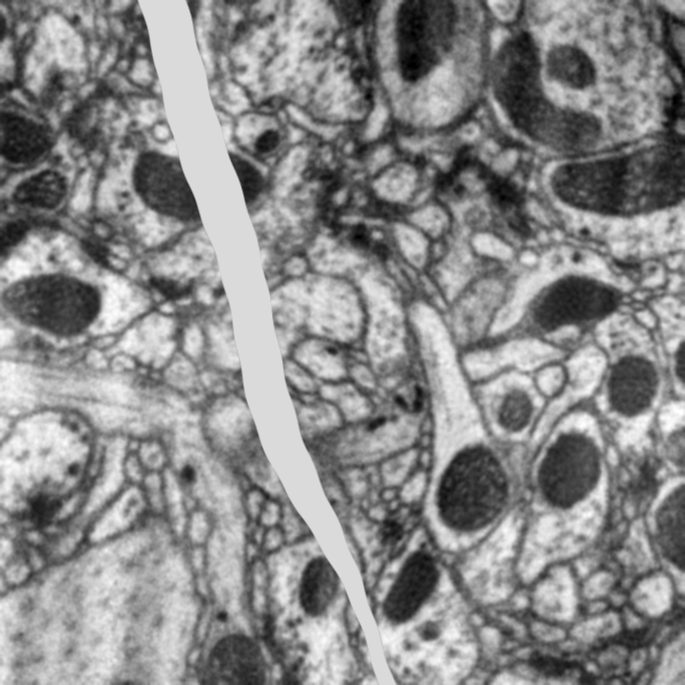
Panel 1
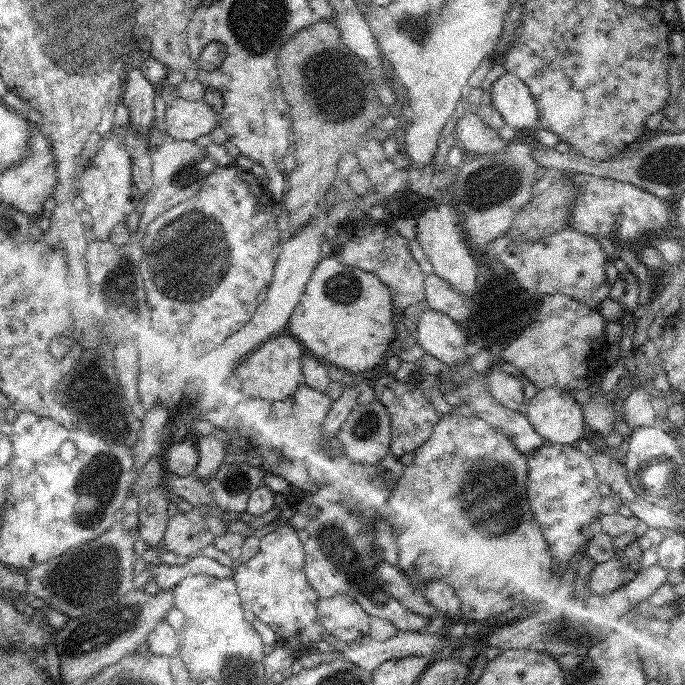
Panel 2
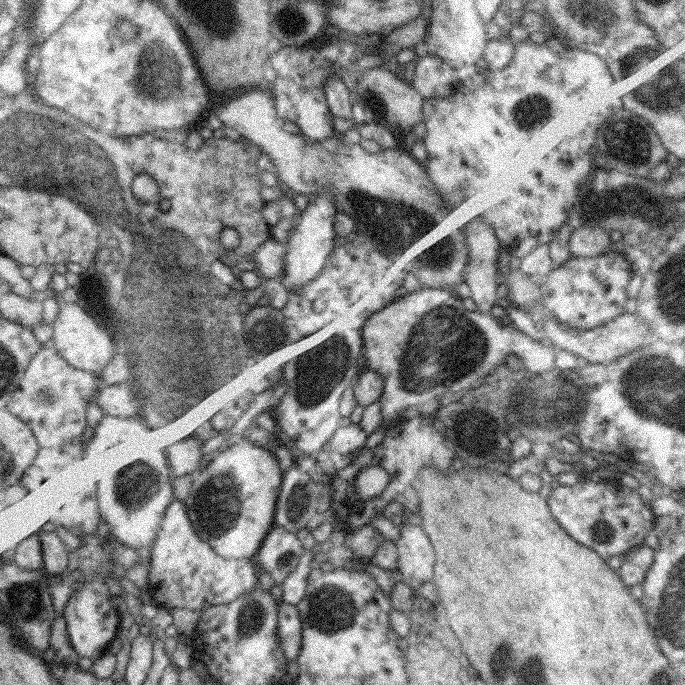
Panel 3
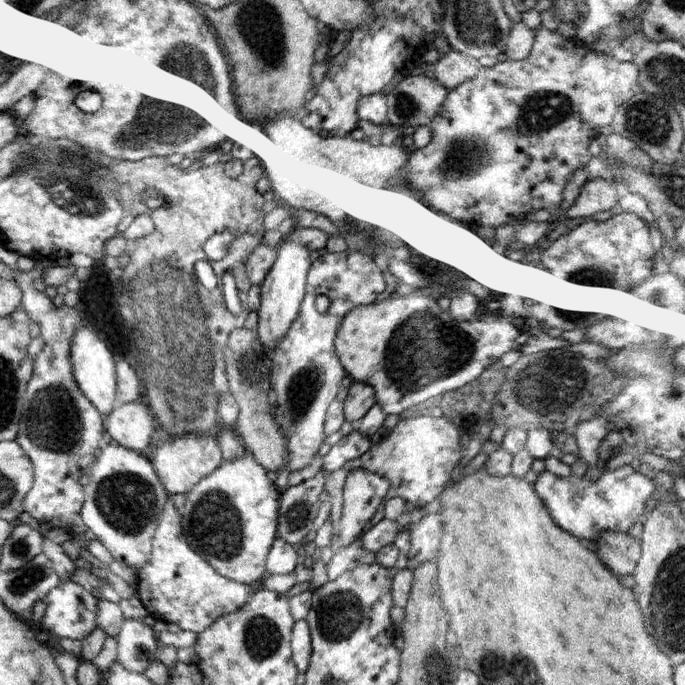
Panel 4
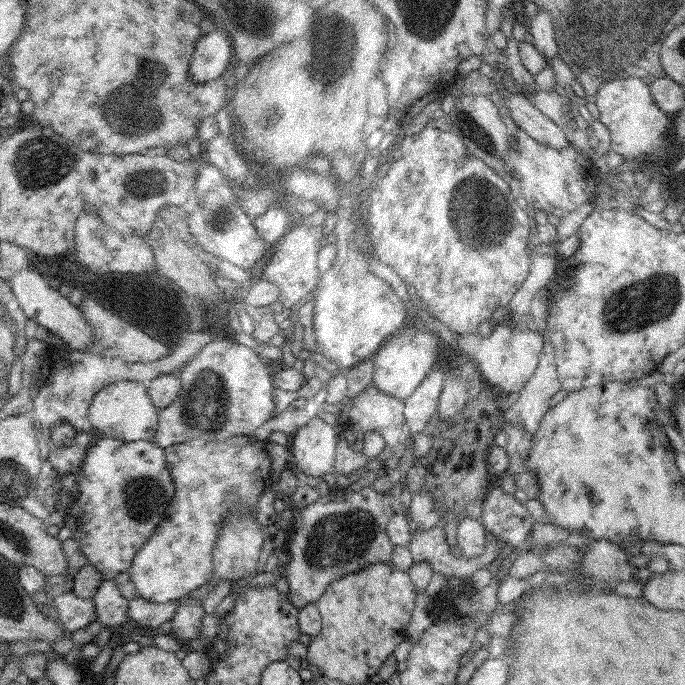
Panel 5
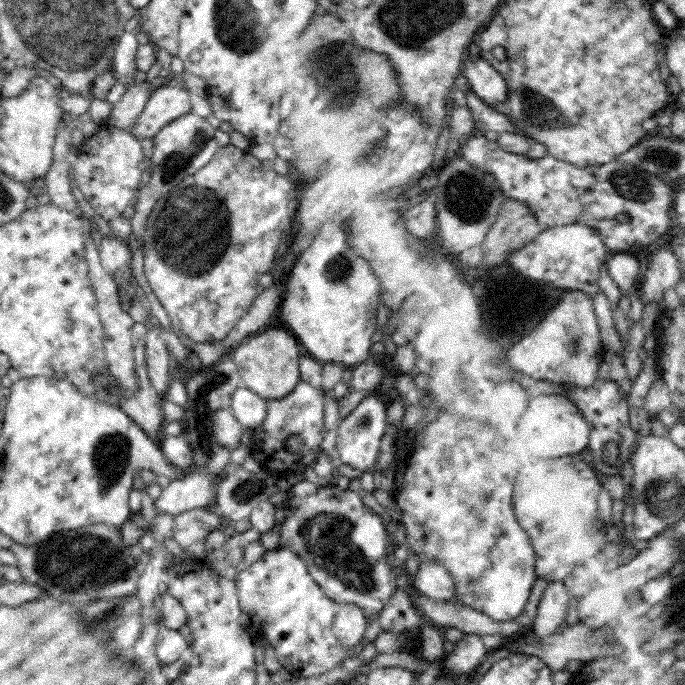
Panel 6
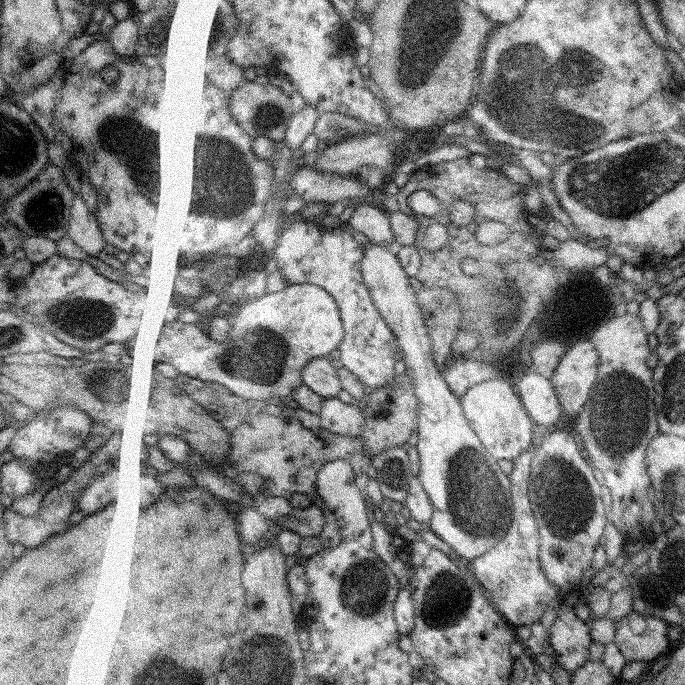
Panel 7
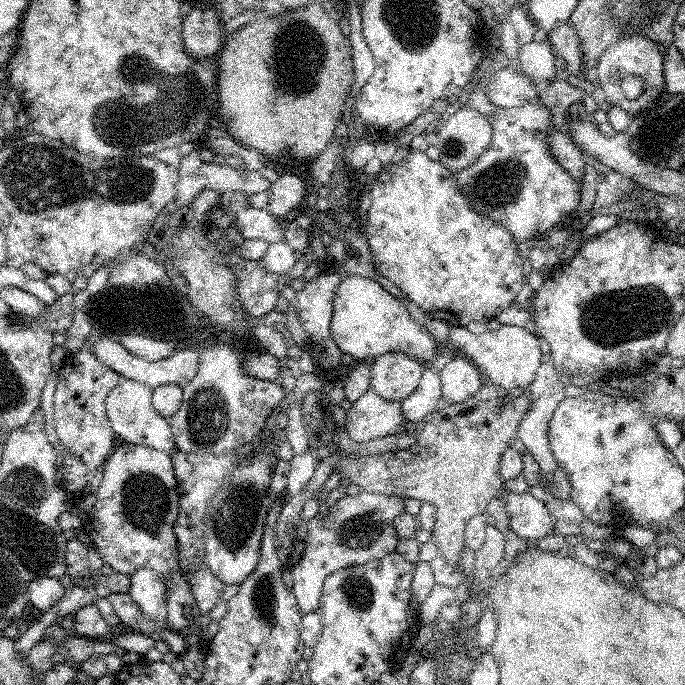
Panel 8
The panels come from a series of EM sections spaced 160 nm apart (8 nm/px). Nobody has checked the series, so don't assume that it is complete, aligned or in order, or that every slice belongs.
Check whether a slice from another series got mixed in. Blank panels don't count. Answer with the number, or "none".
none

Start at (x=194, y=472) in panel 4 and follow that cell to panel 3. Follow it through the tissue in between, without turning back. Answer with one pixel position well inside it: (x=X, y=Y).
(x=186, y=454)

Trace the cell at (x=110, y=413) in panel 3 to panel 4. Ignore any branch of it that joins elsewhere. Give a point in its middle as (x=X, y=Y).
(x=130, y=427)

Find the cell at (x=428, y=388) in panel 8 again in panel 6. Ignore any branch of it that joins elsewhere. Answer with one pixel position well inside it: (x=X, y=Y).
(x=249, y=410)

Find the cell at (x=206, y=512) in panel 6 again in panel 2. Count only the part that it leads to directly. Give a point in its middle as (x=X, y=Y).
(x=185, y=534)

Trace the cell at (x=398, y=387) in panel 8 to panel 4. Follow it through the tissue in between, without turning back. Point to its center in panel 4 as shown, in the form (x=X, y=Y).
(x=361, y=398)

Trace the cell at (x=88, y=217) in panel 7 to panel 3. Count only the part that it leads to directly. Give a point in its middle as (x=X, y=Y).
(x=588, y=241)

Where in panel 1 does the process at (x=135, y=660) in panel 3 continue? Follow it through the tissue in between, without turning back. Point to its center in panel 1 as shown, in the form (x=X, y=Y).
(x=556, y=603)

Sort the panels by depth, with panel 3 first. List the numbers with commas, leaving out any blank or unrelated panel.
3, 4, 7, 1, 8, 5, 6, 2

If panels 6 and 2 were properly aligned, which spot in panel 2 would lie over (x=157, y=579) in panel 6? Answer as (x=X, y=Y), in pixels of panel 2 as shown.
(x=161, y=582)

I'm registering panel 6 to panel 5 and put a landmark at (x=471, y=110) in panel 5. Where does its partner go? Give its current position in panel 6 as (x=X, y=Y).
(x=202, y=120)

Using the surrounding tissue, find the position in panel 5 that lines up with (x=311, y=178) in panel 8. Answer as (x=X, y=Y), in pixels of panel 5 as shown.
(x=315, y=187)

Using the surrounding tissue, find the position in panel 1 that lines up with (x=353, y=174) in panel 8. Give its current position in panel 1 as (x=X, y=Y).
(x=347, y=166)

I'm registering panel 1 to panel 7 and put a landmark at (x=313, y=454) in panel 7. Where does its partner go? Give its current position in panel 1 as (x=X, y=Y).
(x=315, y=436)

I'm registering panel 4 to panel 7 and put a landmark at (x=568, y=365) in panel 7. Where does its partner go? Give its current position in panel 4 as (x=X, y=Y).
(x=114, y=379)

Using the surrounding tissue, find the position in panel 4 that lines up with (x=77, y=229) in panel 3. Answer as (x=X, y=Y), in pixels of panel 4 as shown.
(x=77, y=225)

